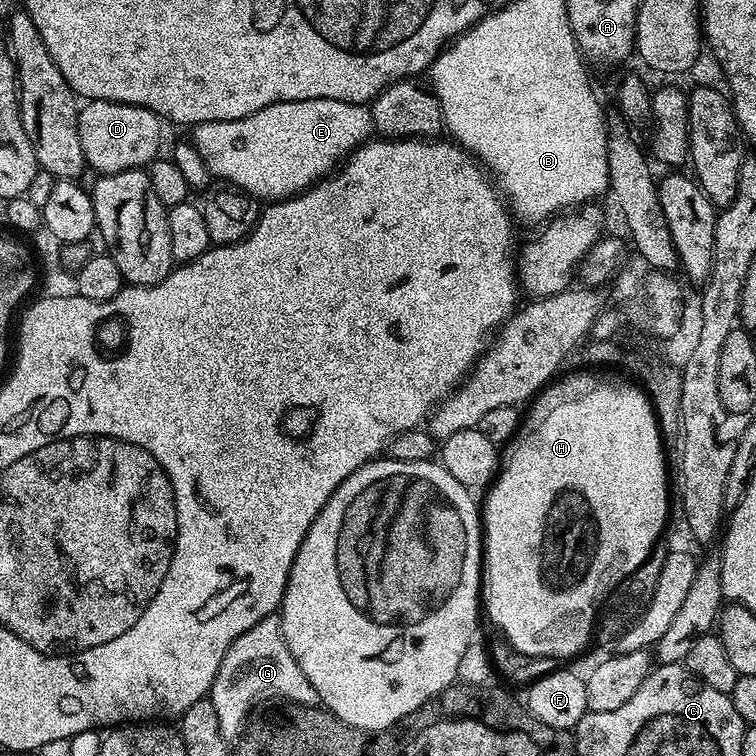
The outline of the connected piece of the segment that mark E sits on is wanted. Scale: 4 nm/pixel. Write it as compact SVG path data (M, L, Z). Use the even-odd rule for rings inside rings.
M314 98L278 102L237 120L195 125L190 142L217 181L238 186L260 202L287 200L336 171L373 135L368 104Z

